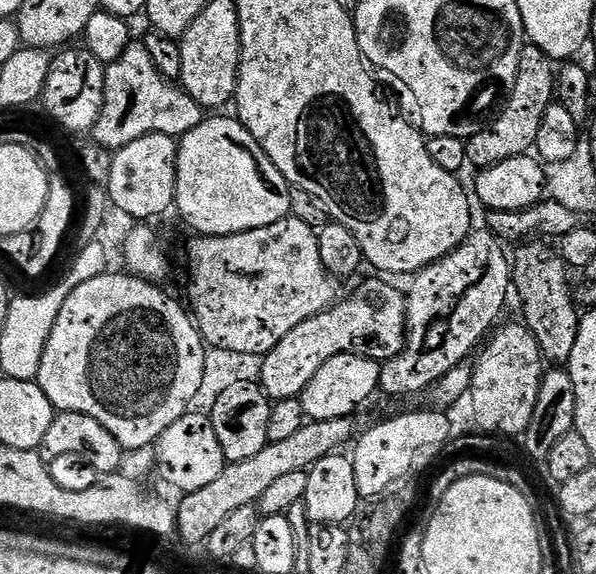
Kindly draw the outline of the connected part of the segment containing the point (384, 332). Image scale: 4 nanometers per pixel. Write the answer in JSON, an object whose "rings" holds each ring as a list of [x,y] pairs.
{"rings":[[[374,284],[366,296],[353,294],[288,332],[278,346],[265,353],[258,374],[260,386],[271,401],[297,399],[310,381],[319,377],[322,366],[330,364],[332,356],[355,352],[383,362],[400,355],[405,340],[406,296],[390,284]]]}

